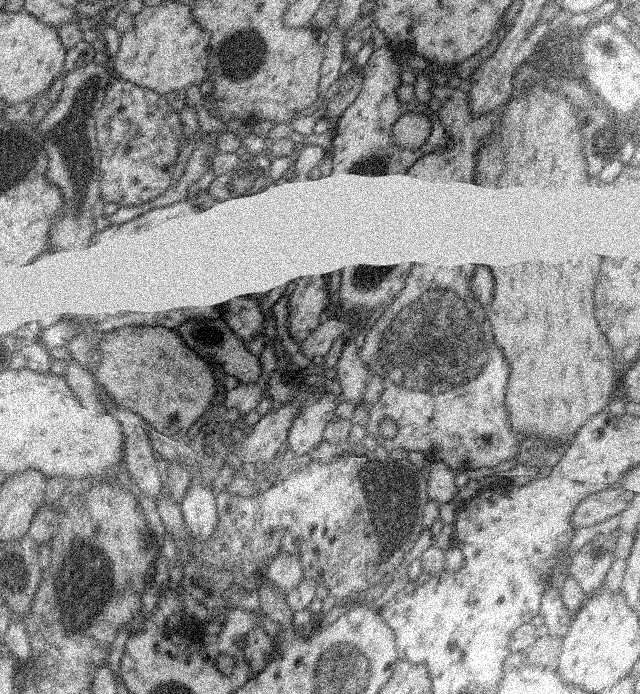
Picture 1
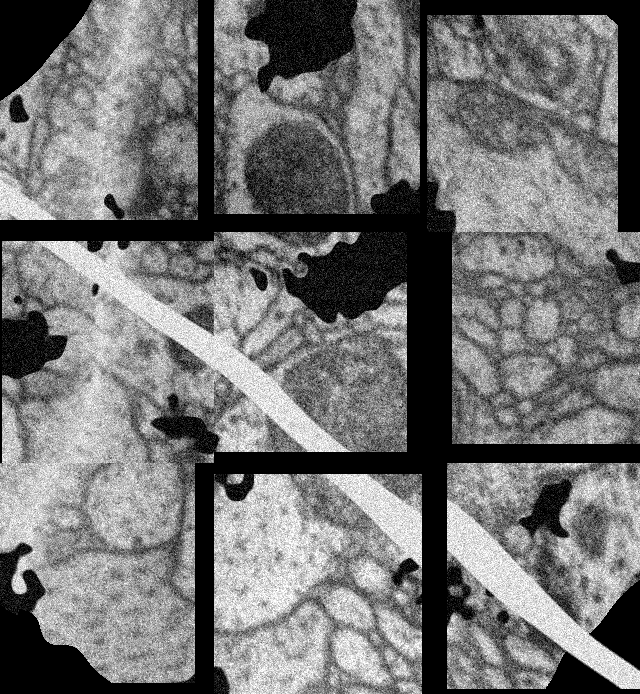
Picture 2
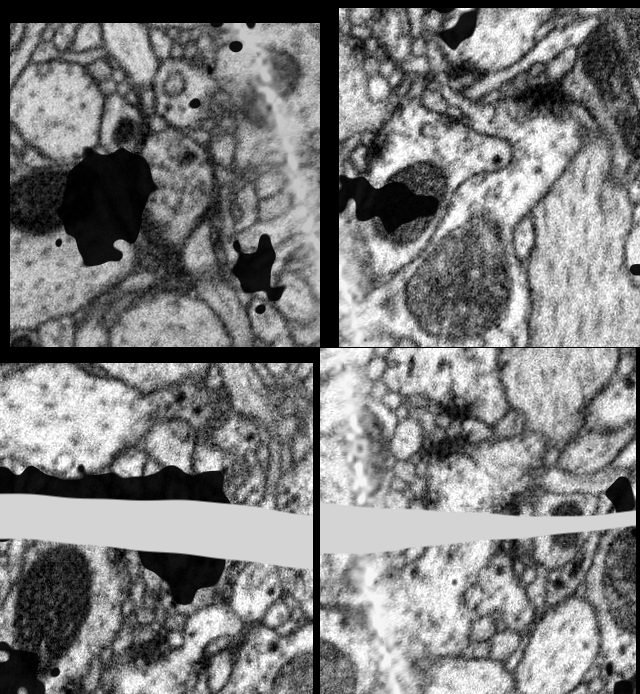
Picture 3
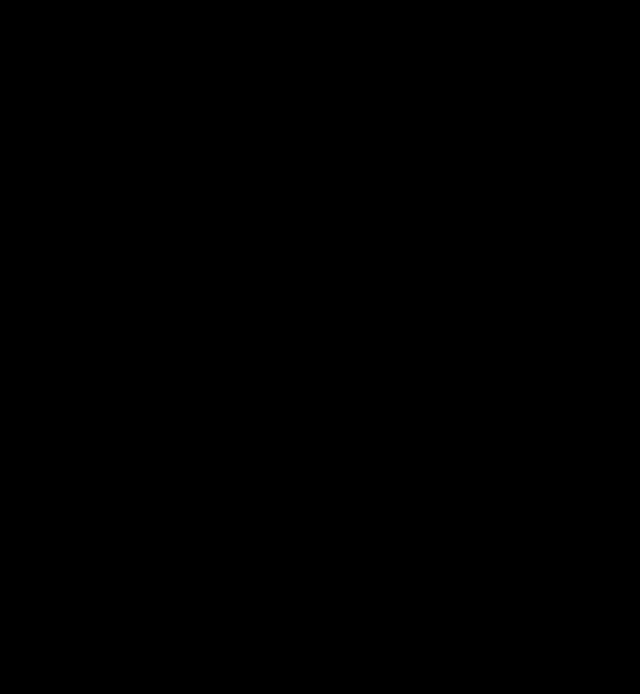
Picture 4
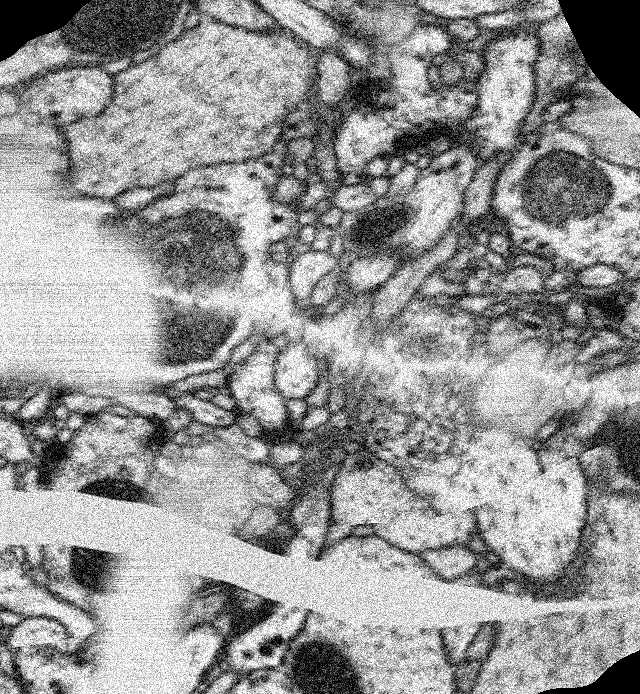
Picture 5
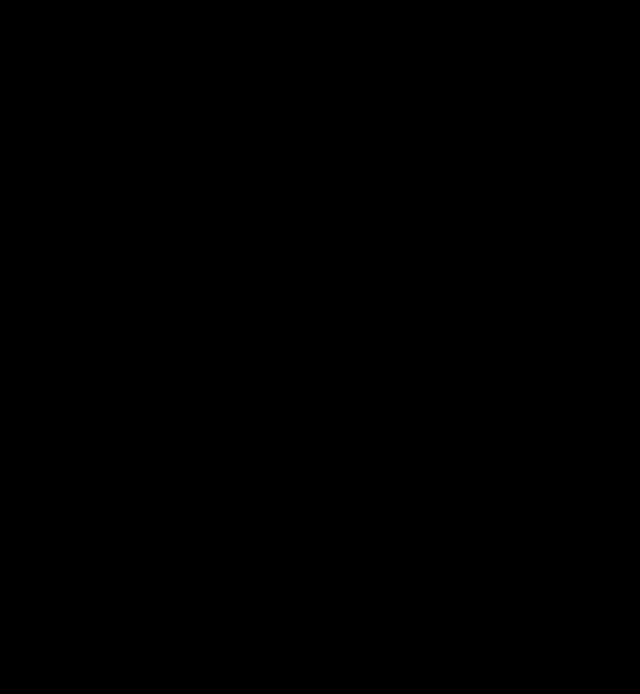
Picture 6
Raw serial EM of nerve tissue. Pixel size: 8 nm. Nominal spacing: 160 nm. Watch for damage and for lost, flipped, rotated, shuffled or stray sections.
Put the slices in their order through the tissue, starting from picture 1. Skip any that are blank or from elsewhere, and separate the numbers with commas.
1, 3, 5, 2

